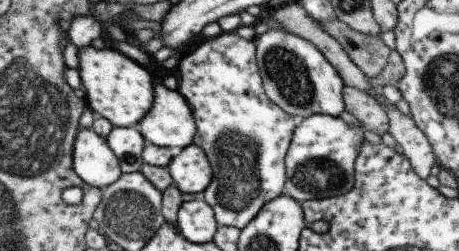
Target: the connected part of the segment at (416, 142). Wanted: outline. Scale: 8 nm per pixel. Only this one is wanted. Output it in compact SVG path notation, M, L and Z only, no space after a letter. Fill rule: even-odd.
M393 104L391 107L385 107L381 105L384 108L384 111L387 113L389 124L388 129L386 132L388 132L394 139L395 142L399 145L399 148L403 151L403 156L409 161L409 164L412 166L413 172L422 179L427 178L429 176L429 172L431 172L431 166L437 164L437 160L434 157L434 154L432 153L430 144L428 143L428 140L426 139L426 136L421 132L421 129L414 123L414 120L409 116L403 115L400 111L398 111L395 106L393 107Z

